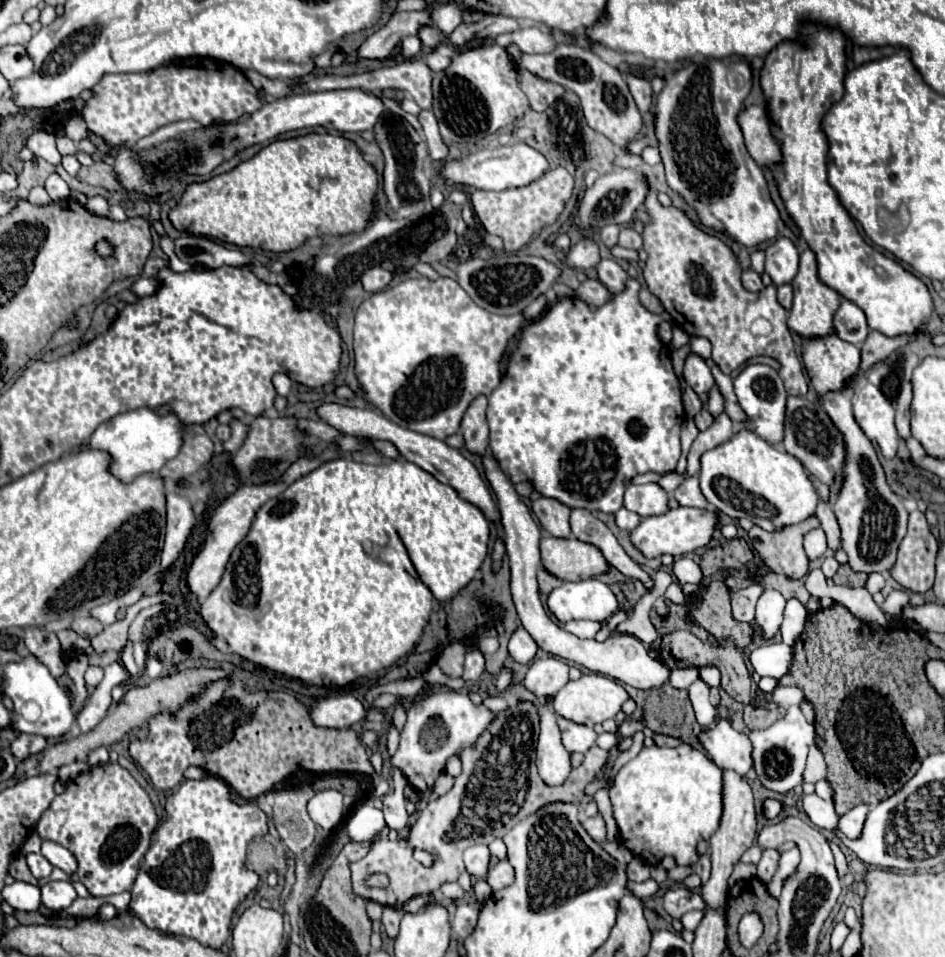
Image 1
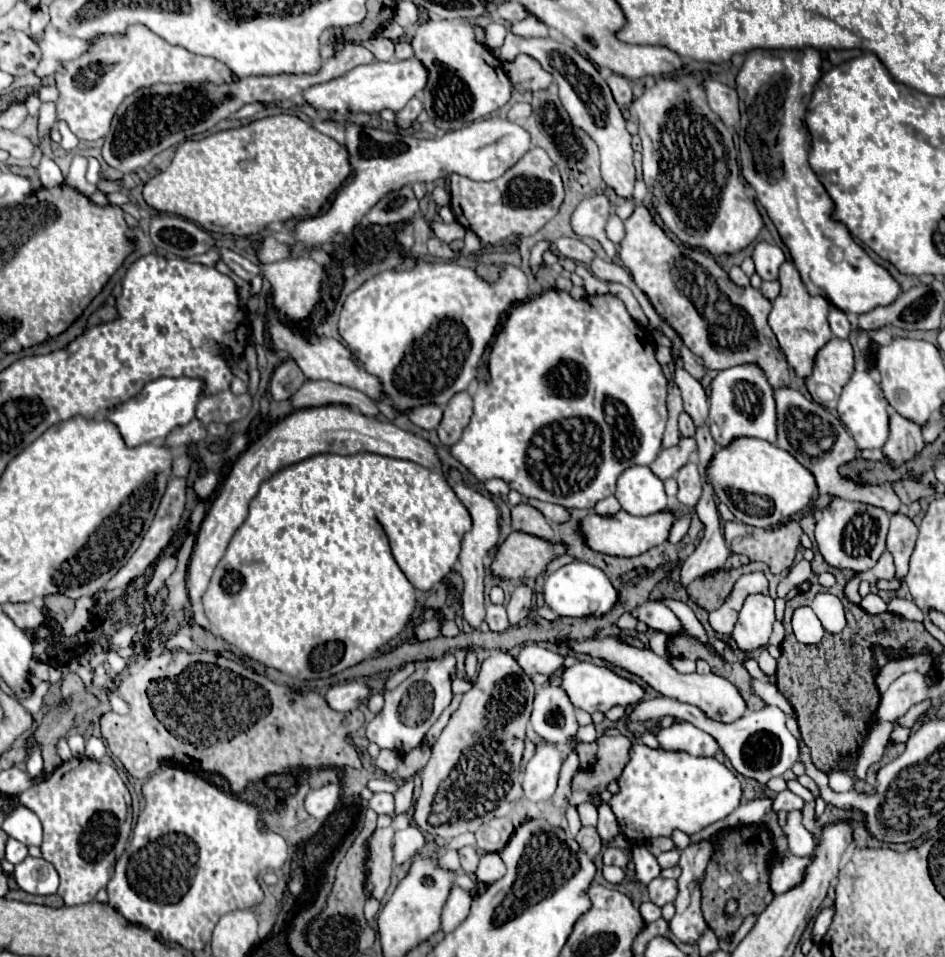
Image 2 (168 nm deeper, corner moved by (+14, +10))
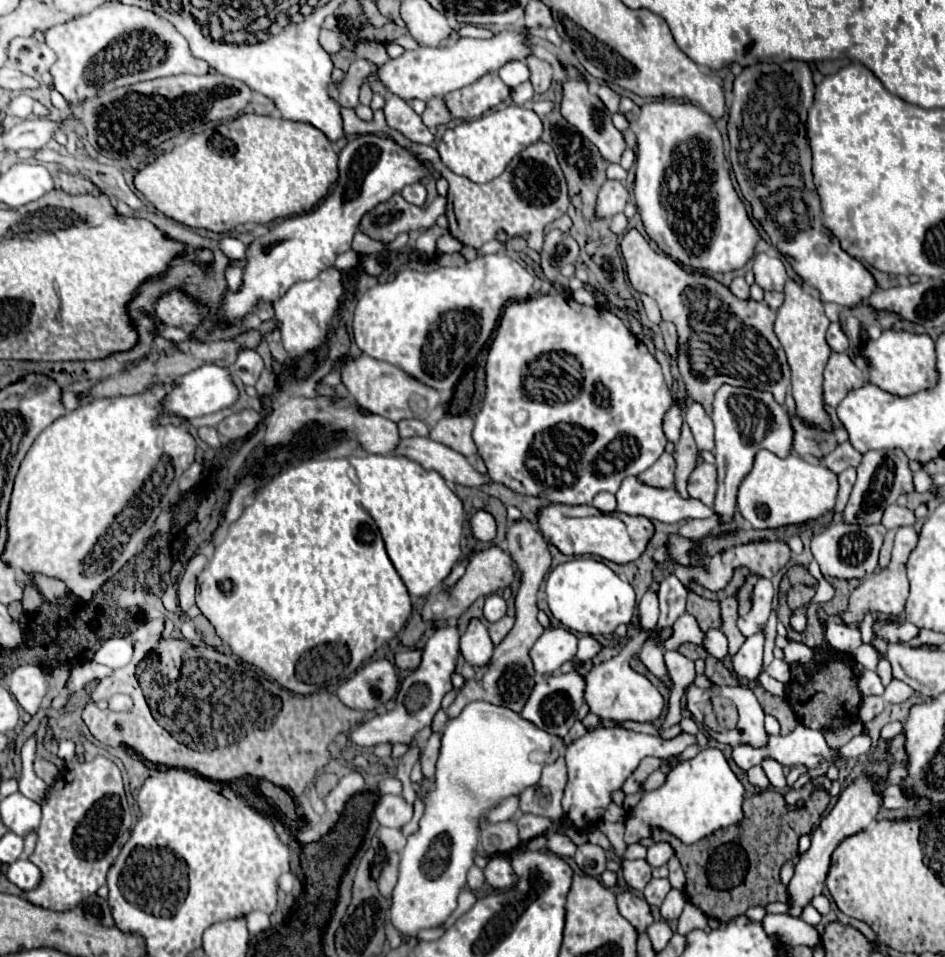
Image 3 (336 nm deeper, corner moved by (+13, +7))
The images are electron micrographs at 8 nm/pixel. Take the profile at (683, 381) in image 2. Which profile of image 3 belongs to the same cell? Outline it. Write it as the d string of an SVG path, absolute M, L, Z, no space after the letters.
M691 401L685 413L685 421L693 431L693 437L697 441L699 449L707 449L713 451L713 421L709 417L709 413L703 409L703 405L699 401Z

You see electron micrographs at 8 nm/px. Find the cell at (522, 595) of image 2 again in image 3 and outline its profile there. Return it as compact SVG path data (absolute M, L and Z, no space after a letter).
M503 617L503 619L499 619L497 623L487 625L489 635L491 635L491 641L493 641L495 645L499 645L499 643L505 639L505 635L511 631L513 623L515 623L515 617Z

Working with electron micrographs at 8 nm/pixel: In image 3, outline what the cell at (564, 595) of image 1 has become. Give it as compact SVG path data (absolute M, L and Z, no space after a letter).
M573 559L557 565L547 577L545 593L553 617L571 631L585 635L611 635L617 625L629 625L635 615L635 593L631 585L595 559Z

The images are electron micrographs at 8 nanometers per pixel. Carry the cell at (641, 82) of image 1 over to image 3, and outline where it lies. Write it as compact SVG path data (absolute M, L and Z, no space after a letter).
M601 85L601 87L599 87L599 91L597 91L597 95L599 95L599 99L607 105L607 109L609 109L611 113L617 113L617 111L619 111L621 95L619 95L619 93L615 93L611 87Z

